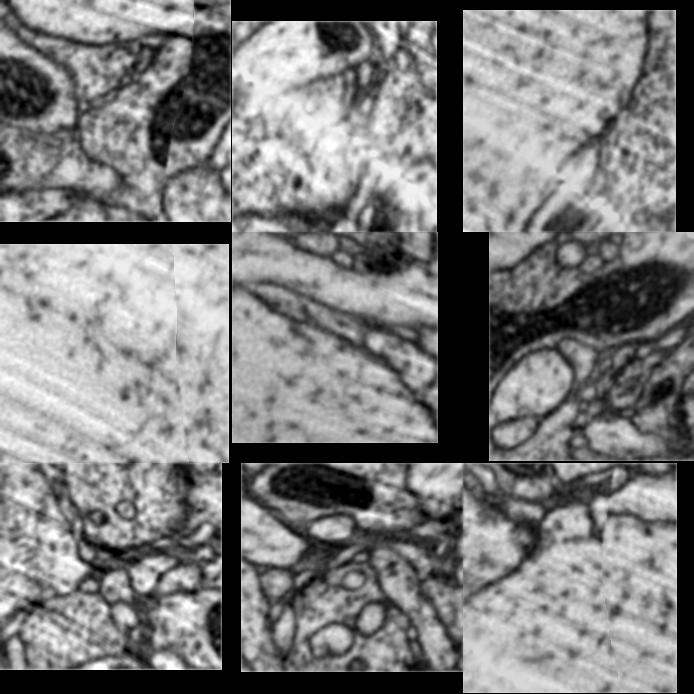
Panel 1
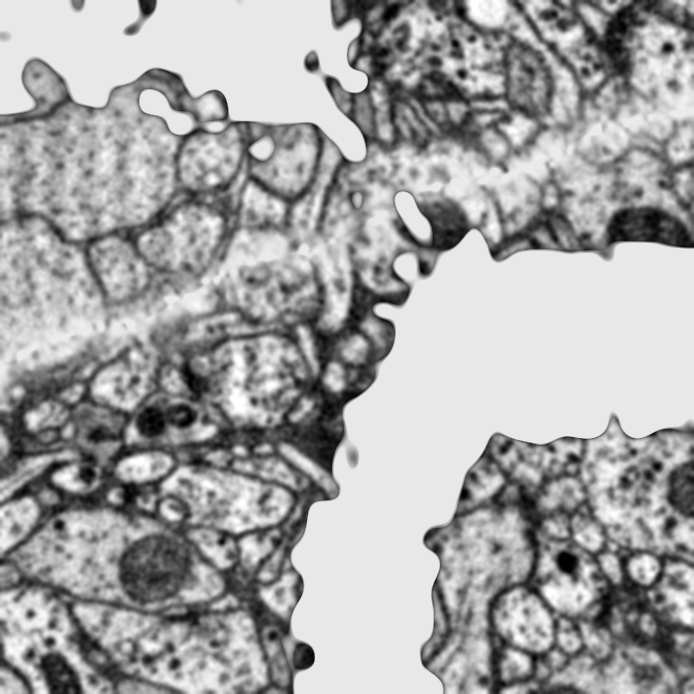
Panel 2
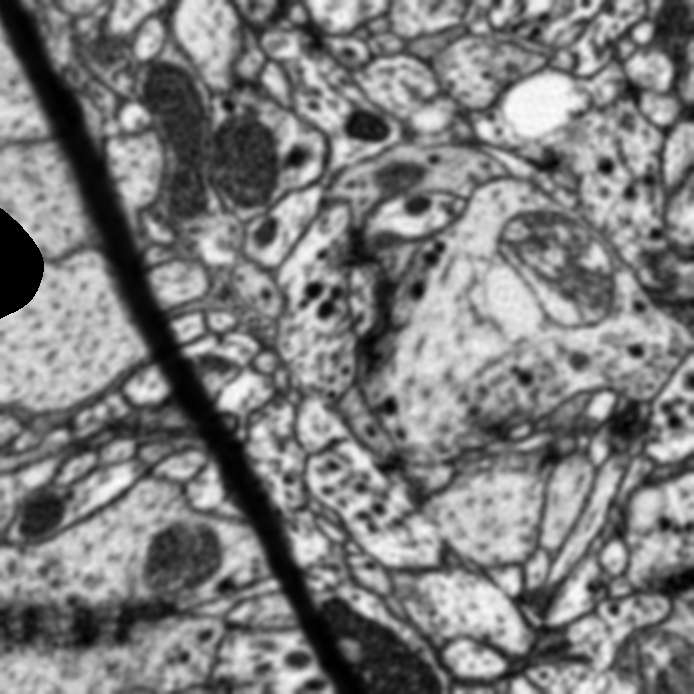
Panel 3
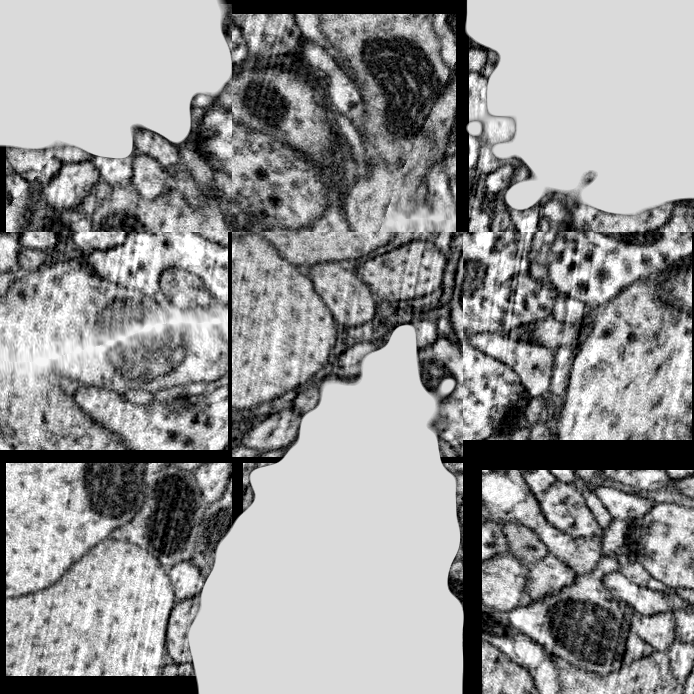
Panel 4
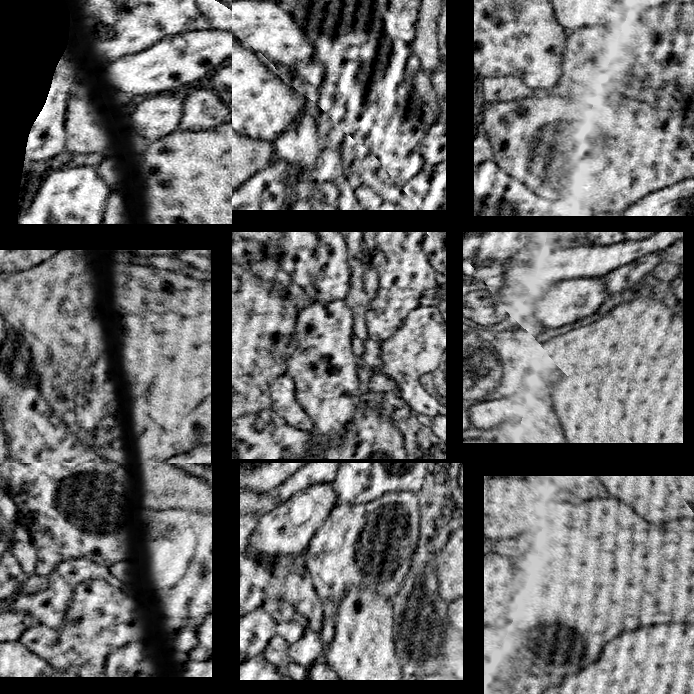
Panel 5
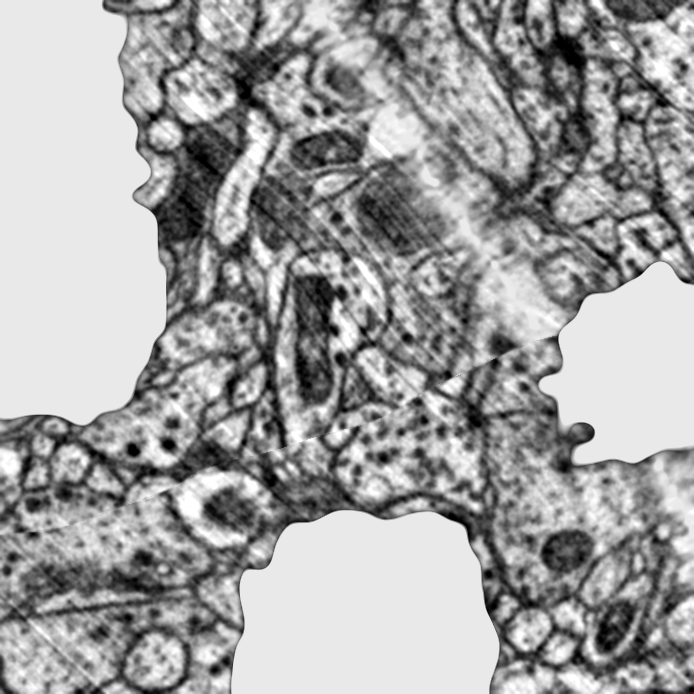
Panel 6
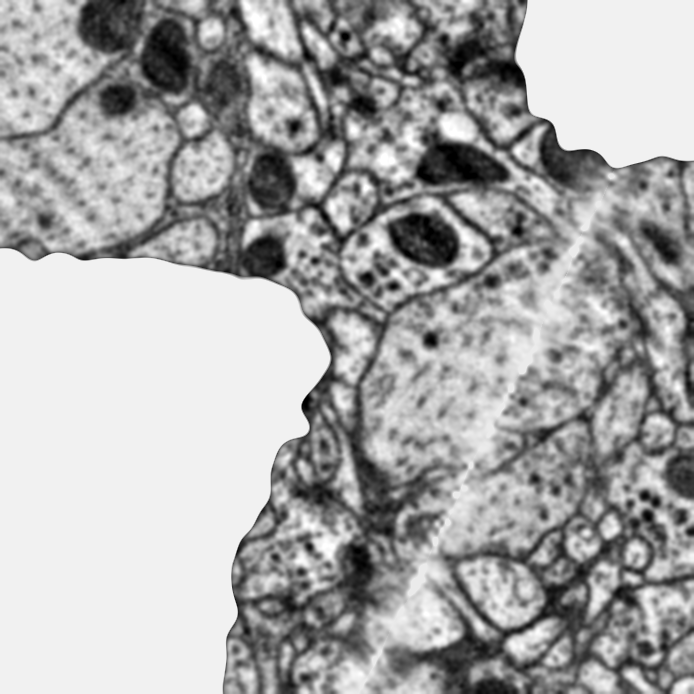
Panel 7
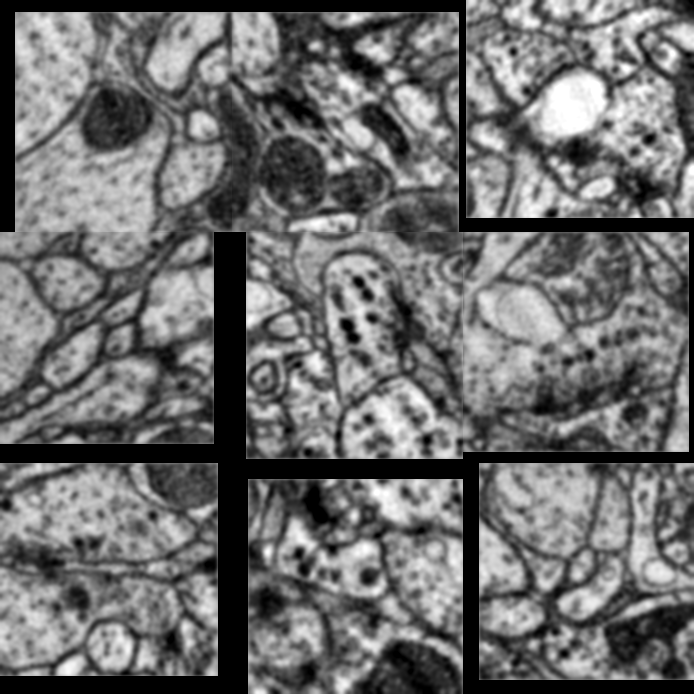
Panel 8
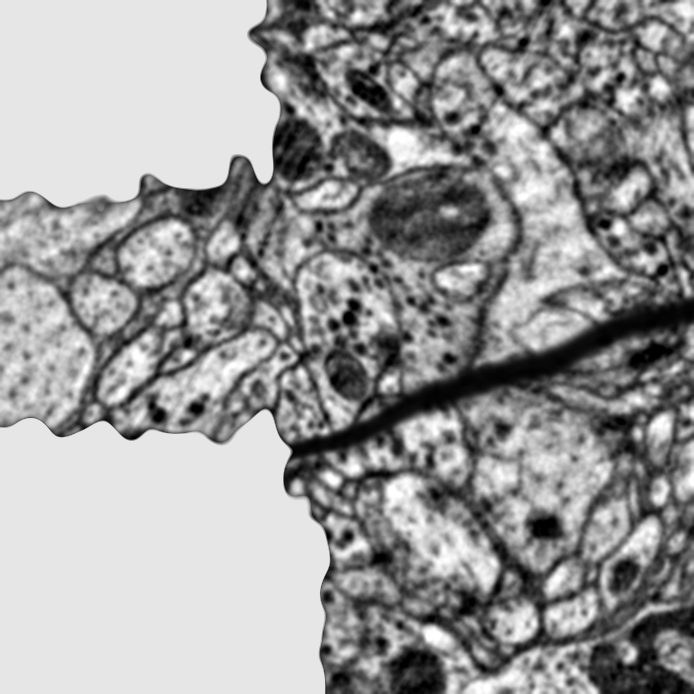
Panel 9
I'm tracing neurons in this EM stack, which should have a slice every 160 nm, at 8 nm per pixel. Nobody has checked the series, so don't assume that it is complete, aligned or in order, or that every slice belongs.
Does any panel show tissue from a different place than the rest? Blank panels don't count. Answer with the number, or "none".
1

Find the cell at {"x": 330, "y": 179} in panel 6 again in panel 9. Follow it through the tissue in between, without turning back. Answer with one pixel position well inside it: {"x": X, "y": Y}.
{"x": 333, "y": 196}

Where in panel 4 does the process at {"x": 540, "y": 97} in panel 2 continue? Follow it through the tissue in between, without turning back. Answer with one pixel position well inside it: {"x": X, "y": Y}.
{"x": 525, "y": 544}

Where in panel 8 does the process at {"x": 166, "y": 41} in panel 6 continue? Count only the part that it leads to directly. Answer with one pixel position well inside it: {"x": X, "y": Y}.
{"x": 201, "y": 18}

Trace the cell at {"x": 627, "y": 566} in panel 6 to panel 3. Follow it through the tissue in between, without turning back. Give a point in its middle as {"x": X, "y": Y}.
{"x": 572, "y": 479}

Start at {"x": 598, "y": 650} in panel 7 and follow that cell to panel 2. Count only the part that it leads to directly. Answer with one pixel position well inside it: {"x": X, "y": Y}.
{"x": 684, "y": 598}

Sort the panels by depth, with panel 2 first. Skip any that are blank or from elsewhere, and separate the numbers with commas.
2, 4, 7, 5, 3, 8, 9, 6

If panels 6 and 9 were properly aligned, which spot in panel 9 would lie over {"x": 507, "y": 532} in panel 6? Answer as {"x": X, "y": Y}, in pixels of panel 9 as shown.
{"x": 493, "y": 499}

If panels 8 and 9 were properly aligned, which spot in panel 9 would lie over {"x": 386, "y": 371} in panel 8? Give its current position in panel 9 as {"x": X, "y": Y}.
{"x": 374, "y": 392}

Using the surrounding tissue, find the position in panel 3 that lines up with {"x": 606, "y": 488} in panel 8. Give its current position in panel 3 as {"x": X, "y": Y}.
{"x": 565, "y": 489}

